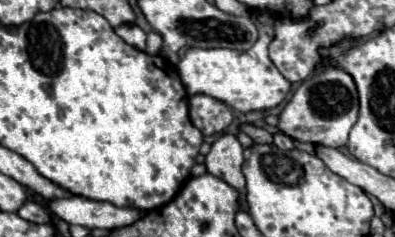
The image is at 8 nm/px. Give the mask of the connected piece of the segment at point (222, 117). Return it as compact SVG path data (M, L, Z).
M194 95L188 99L190 119L204 135L220 135L232 123L232 111L222 101L208 95Z

